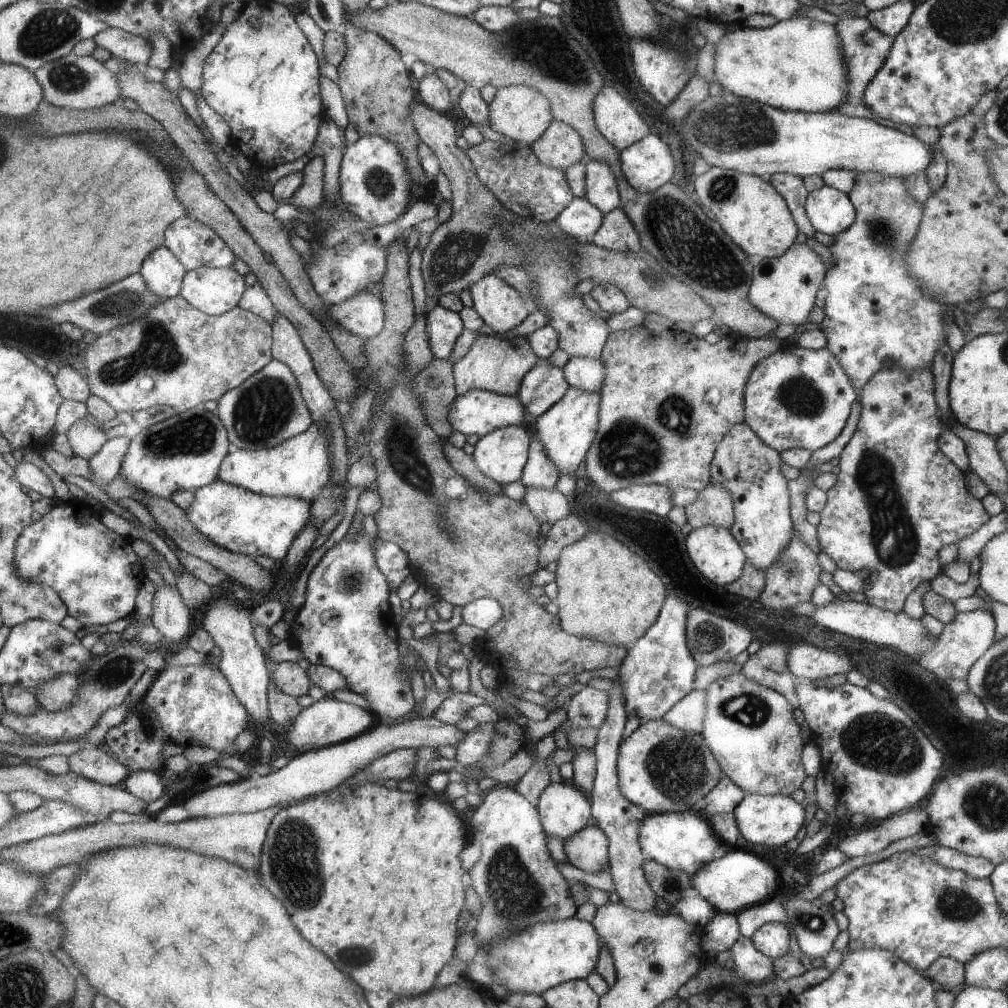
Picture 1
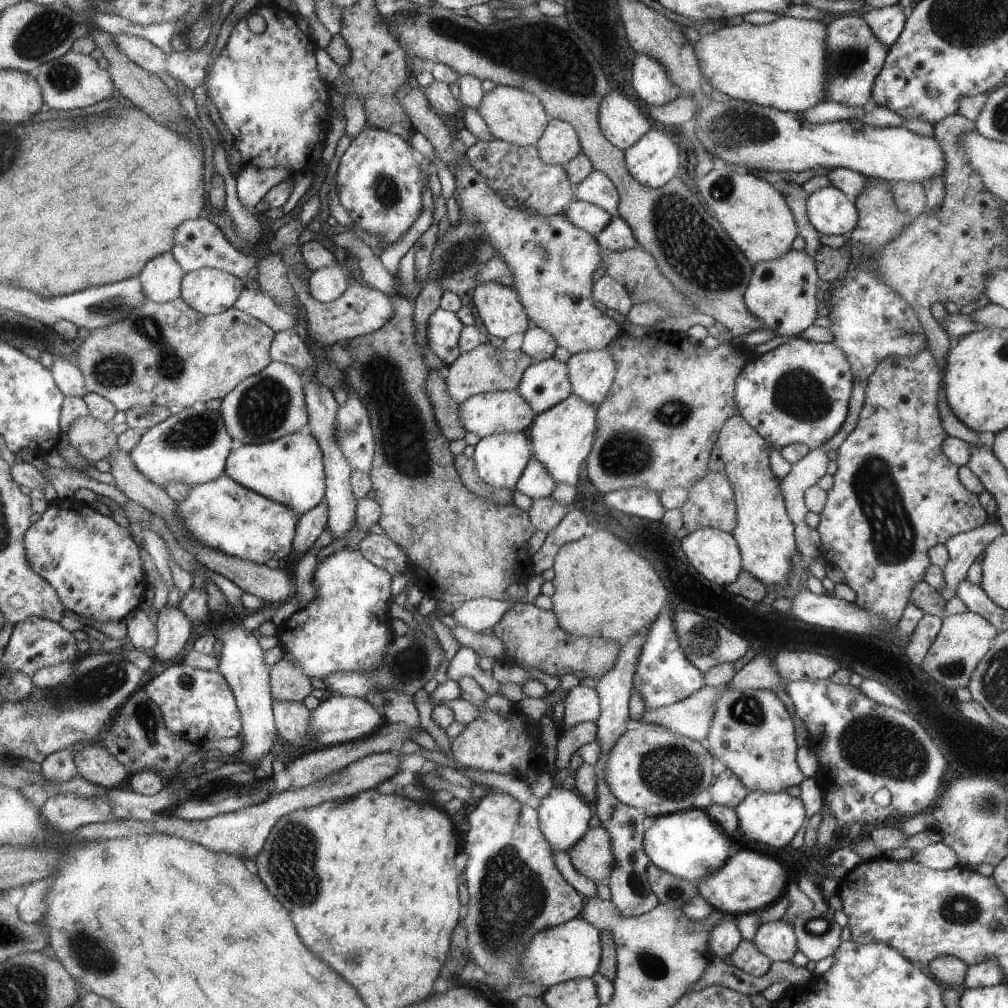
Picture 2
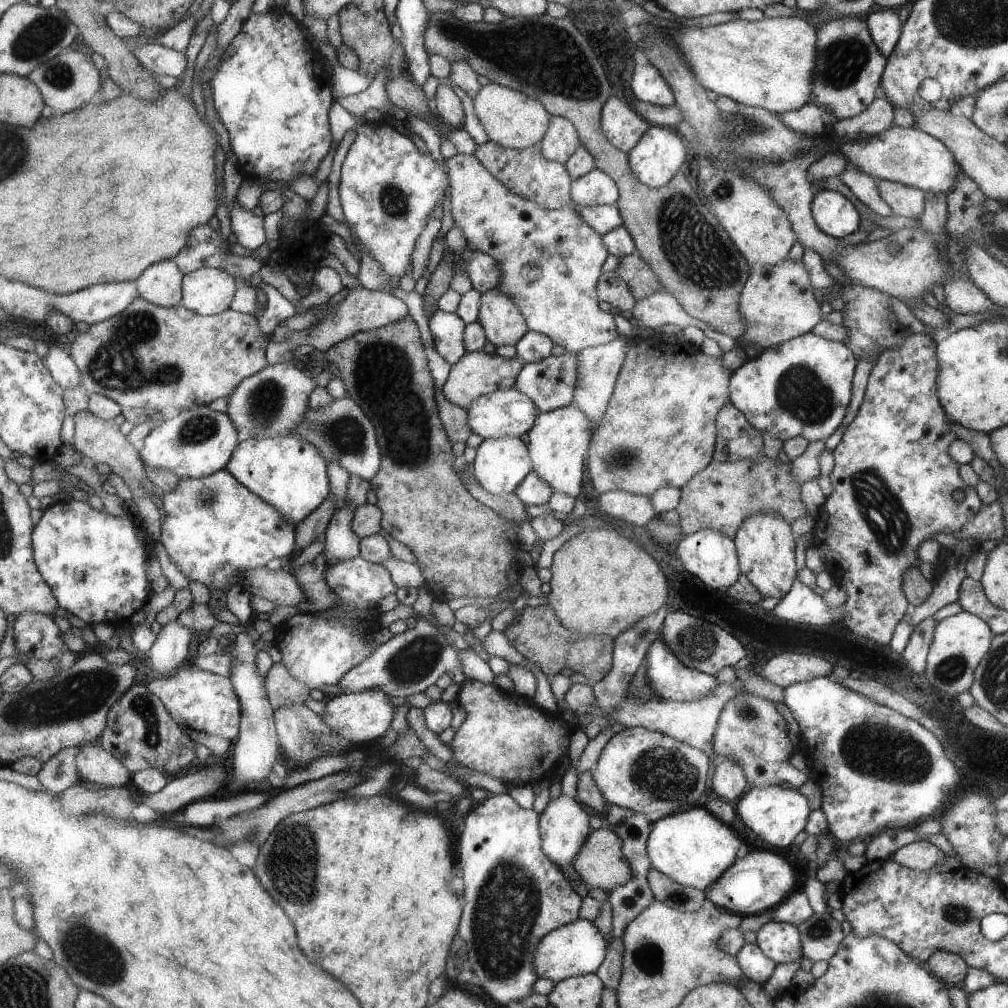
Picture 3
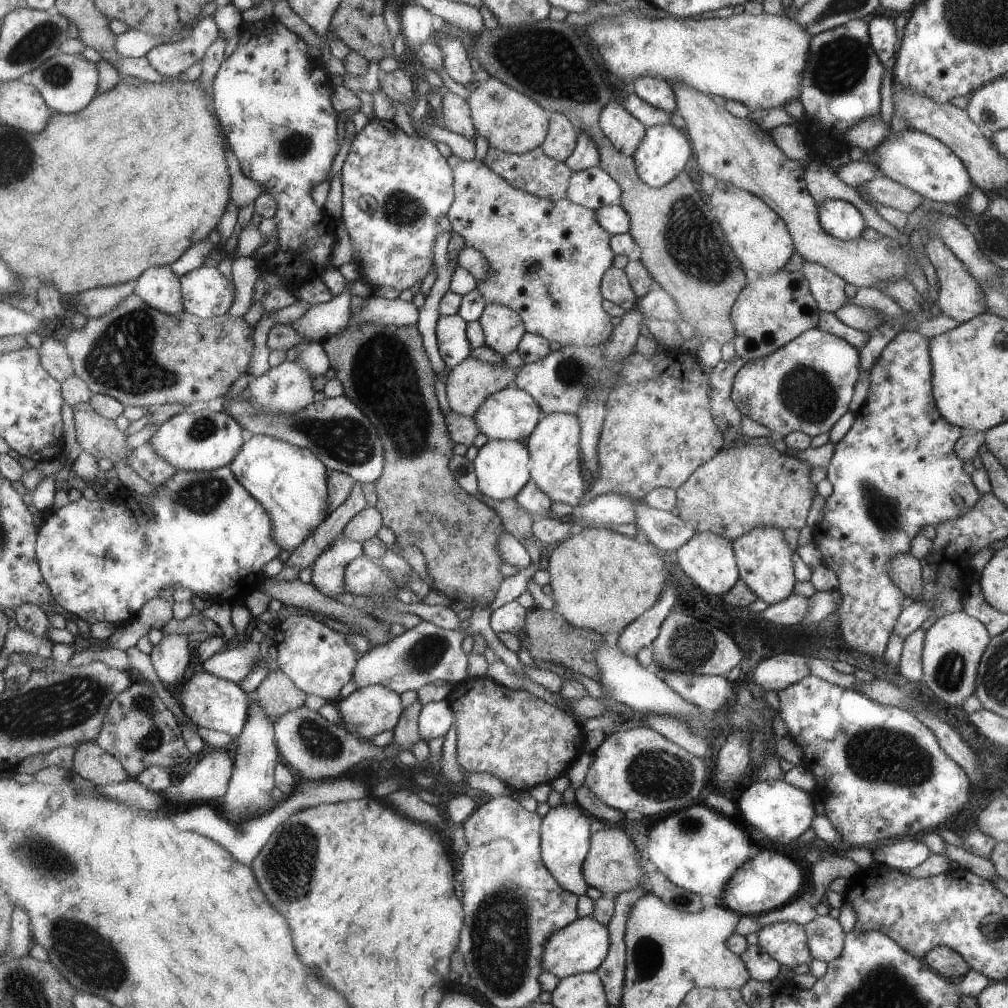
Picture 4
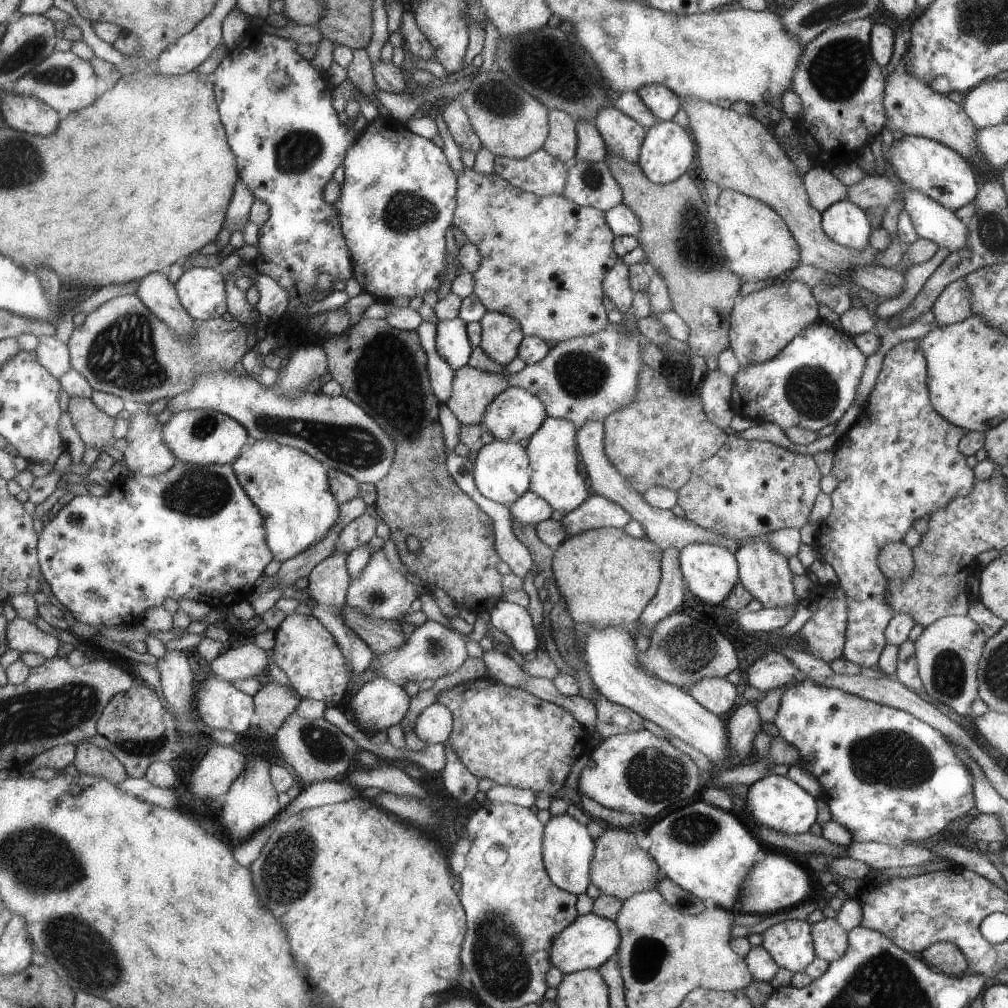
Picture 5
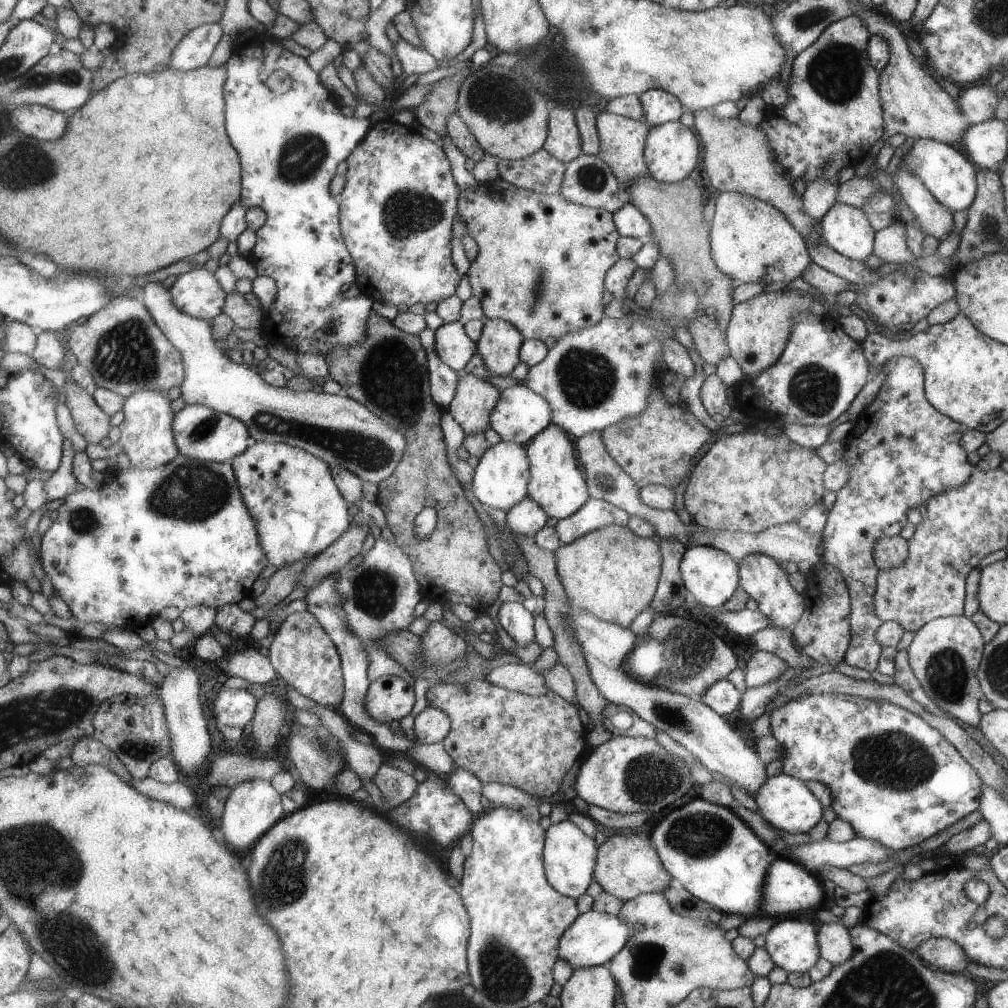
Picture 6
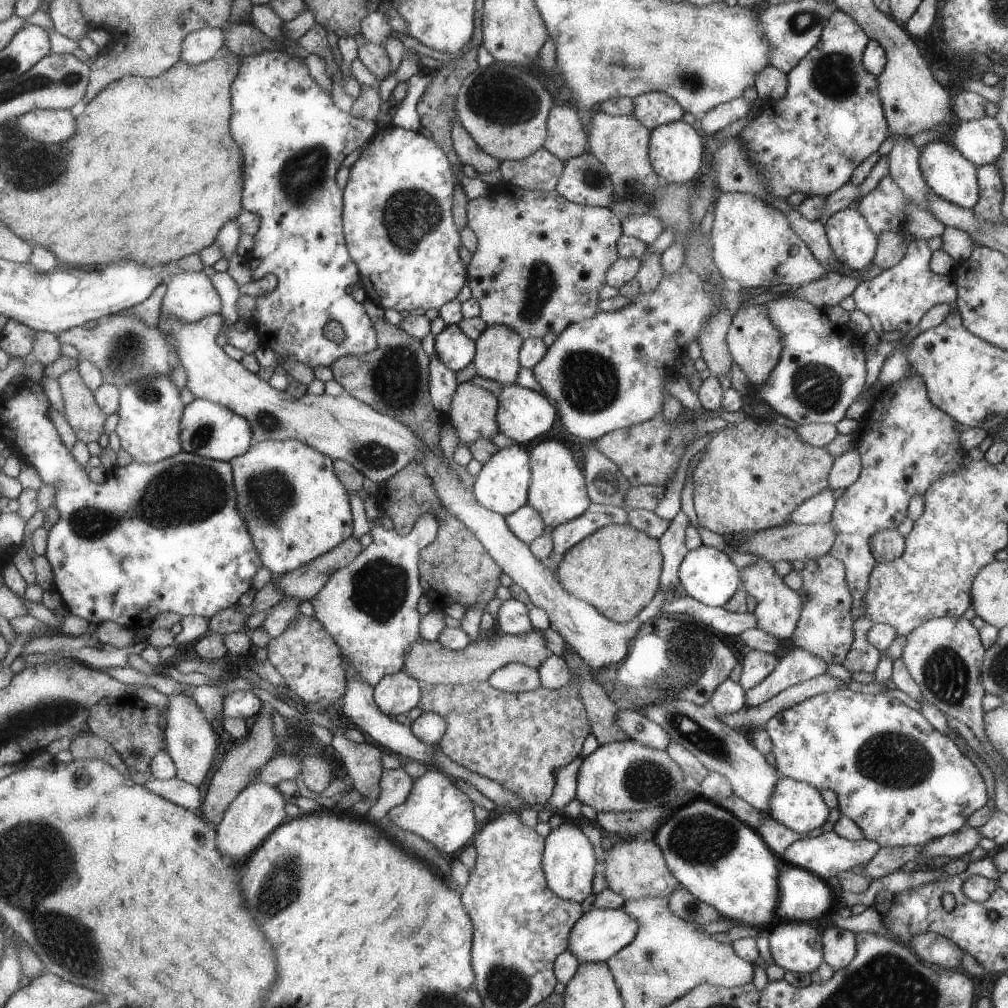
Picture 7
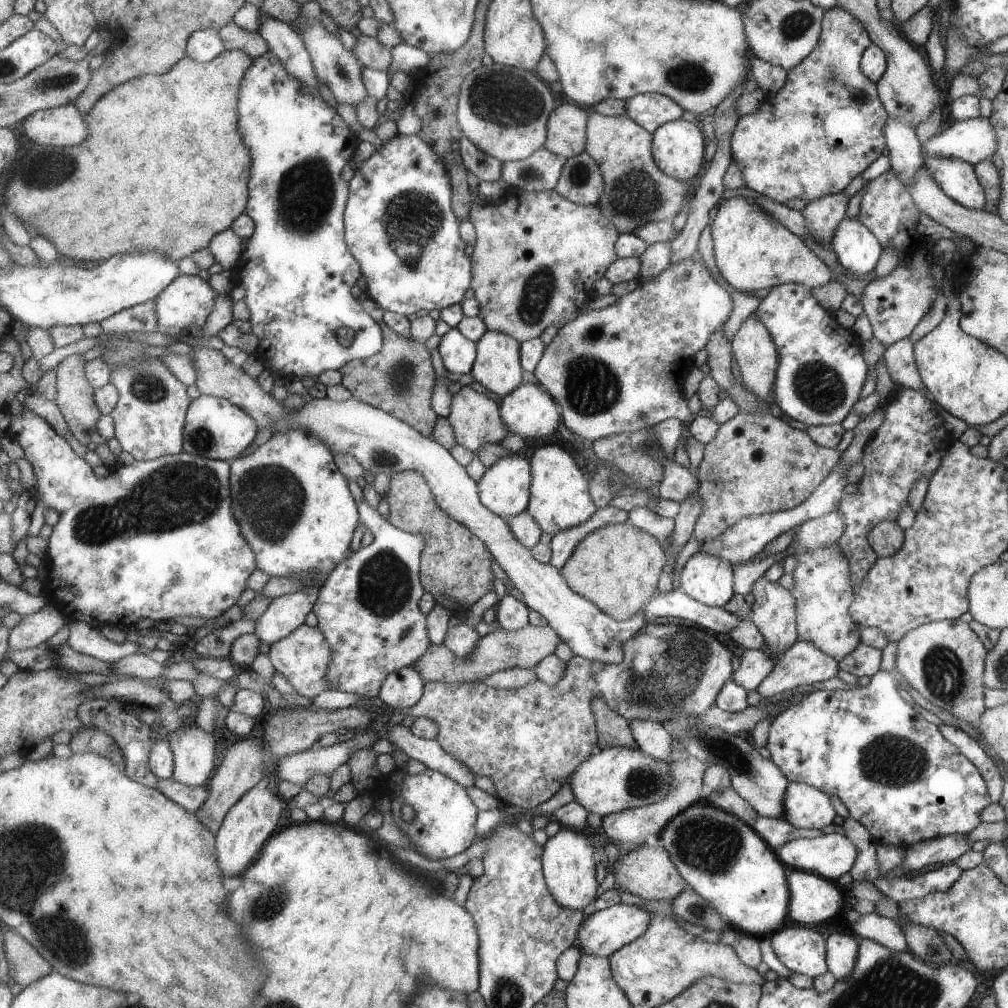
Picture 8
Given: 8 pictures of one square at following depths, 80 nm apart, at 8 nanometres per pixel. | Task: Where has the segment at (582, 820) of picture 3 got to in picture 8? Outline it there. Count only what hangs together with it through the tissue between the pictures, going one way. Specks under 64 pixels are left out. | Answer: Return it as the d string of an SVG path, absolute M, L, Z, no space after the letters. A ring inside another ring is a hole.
M561 827L546 840L542 848L544 881L548 891L561 906L582 912L582 908L592 902L597 892L593 846L581 831Z

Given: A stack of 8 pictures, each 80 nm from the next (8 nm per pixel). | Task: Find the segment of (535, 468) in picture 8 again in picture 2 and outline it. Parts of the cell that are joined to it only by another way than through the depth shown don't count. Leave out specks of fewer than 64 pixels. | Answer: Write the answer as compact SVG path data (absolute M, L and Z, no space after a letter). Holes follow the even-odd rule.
M571 394L547 411L537 414L530 430L533 457L537 457L556 484L560 482L576 486L579 464L588 458L592 443L595 442L595 434L596 408Z

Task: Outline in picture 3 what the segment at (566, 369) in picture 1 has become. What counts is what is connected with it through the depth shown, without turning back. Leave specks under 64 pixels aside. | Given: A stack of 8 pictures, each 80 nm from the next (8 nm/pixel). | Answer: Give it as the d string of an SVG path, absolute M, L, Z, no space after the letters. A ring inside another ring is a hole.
M617 335L608 343L594 347L584 348L583 351L576 352L576 381L572 392L572 404L581 409L588 416L592 432L600 421L603 411L606 409L607 401L611 396L616 376L621 368L628 342L632 339Z

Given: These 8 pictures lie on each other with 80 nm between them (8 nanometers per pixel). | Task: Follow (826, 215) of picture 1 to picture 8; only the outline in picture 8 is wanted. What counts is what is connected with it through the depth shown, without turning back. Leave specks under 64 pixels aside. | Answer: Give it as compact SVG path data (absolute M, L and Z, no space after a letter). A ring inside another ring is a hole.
M855 215L844 216L835 225L830 248L838 263L857 276L872 271L883 250L877 237Z

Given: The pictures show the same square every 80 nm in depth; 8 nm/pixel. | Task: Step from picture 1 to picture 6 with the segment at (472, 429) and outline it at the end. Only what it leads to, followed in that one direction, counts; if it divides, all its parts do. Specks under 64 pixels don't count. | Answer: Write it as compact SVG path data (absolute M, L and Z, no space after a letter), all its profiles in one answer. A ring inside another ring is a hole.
M515 384L503 391L500 402L492 410L490 426L505 441L524 445L549 424L551 408L548 401L527 385Z

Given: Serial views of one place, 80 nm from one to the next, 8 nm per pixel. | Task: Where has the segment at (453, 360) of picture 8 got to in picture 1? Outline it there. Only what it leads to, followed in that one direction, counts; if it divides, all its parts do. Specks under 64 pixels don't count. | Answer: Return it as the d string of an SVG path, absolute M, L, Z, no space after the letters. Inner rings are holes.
M439 304L433 305L428 318L429 342L434 359L449 359L454 344L466 329L461 315Z

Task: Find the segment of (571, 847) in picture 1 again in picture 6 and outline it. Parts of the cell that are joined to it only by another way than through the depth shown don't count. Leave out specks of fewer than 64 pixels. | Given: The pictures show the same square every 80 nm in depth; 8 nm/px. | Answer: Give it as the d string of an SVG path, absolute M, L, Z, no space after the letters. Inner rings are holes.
M619 832L605 837L598 848L596 870L592 875L602 890L619 902L625 902L641 893L663 893L669 884L674 884L649 840L642 840L635 832Z

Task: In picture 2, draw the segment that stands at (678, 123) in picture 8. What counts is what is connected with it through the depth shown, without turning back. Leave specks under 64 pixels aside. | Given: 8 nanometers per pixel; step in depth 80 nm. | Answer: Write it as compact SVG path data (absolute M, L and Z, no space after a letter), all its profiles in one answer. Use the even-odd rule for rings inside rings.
M655 126L624 150L624 163L639 184L654 189L674 177L679 166L679 150Z

